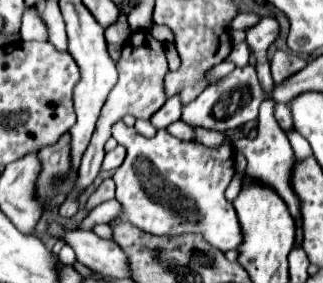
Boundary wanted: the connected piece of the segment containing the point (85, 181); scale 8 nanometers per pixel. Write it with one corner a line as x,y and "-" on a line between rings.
135,32
123,46
123,54
117,62
117,72
119,72
119,80
115,84
115,88
111,90
103,110
101,110
101,116
99,116
99,122
97,122
97,128
95,128
95,134
91,138
91,144
87,146
85,154
83,154
83,160
81,160
81,166
79,166
79,176
77,176
77,188
73,188
73,192
69,192
67,200
61,204
59,208
59,214
63,218
71,218
77,214
79,210
79,202
77,202
77,196
81,190
85,190
99,174
99,168
101,168
101,162
103,162
103,146
105,142
109,140
109,134
111,134
111,126
121,120
125,114
131,114
135,118
151,118
163,104
165,104
165,92
163,92
163,78
167,74
167,60
165,60
165,52
163,52
163,44
153,40
149,32

